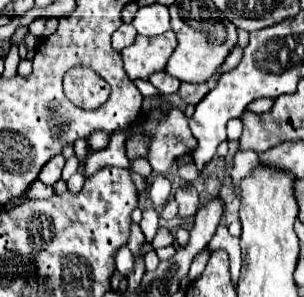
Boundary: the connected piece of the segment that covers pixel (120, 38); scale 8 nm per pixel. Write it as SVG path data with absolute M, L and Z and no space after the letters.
M121 24L119 30L113 34L113 48L117 52L121 52L123 48L127 48L135 42L135 36L137 36L137 30L131 24Z

